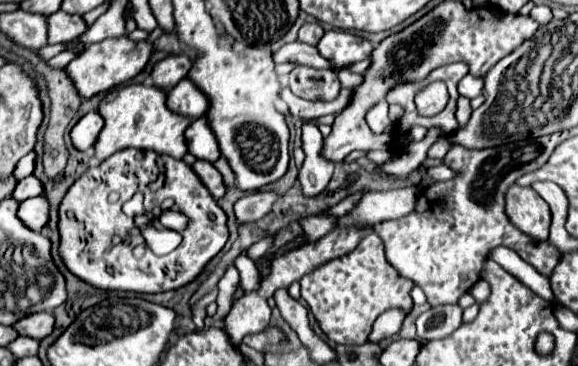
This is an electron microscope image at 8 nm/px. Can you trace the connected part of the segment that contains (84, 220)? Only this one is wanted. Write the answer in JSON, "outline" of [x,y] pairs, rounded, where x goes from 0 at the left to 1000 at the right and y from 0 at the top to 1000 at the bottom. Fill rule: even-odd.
{"outline":[[[237,404],[206,410],[189,426],[164,459],[154,459],[112,530],[102,563],[102,639],[106,639],[106,705],[112,727],[130,743],[140,765],[164,776],[164,787],[182,795],[220,798],[289,798],[306,792],[327,770],[334,770],[351,732],[382,689],[389,672],[393,634],[393,590],[369,536],[358,525],[341,486],[320,486],[320,514],[282,514],[282,536],[303,541],[303,568],[317,579],[327,607],[313,634],[317,656],[310,678],[296,694],[272,699],[258,678],[234,689],[227,667],[223,628],[234,623],[234,607],[209,579],[213,552],[220,552],[237,514],[254,514],[261,492],[272,486],[272,421],[247,415]],[[324,557],[324,563],[320,563]],[[382,574],[382,601],[379,601]]]}

